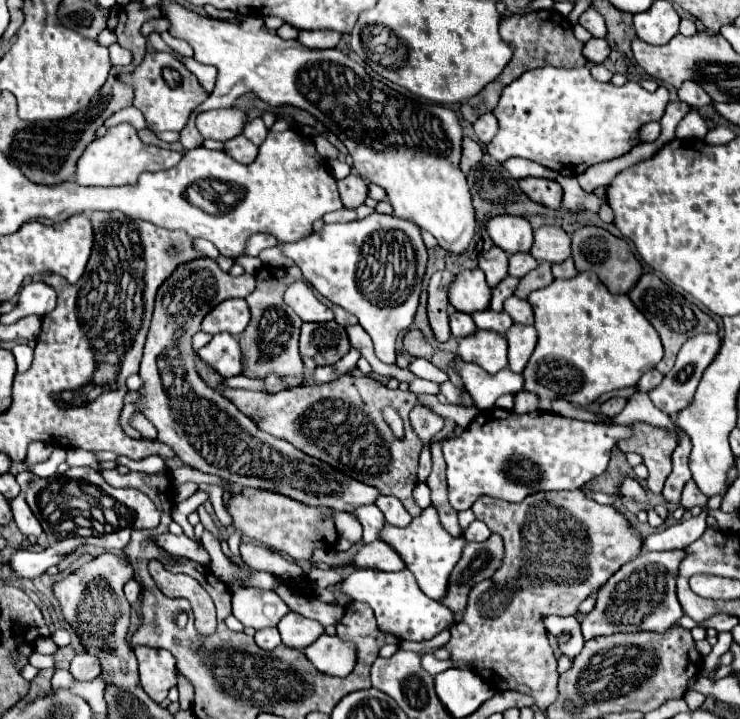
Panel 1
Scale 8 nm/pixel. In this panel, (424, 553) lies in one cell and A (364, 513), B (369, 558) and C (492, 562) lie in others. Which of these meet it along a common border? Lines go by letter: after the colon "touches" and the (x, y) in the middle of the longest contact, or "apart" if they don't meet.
A: touches (380, 531)
B: touches (394, 550)
C: touches (452, 570)

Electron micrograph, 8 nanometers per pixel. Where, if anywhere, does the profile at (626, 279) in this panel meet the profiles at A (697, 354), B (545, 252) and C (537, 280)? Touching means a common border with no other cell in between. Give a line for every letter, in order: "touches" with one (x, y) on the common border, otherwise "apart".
A: apart
B: touches (571, 246)
C: apart

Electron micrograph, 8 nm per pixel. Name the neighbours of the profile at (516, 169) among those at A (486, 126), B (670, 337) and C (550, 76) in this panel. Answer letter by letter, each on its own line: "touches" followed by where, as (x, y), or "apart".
A: apart
B: apart
C: touches (531, 160)

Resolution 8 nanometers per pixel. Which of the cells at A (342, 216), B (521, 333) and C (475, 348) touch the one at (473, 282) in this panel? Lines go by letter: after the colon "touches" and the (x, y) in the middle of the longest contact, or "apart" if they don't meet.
A: apart
B: apart
C: apart

